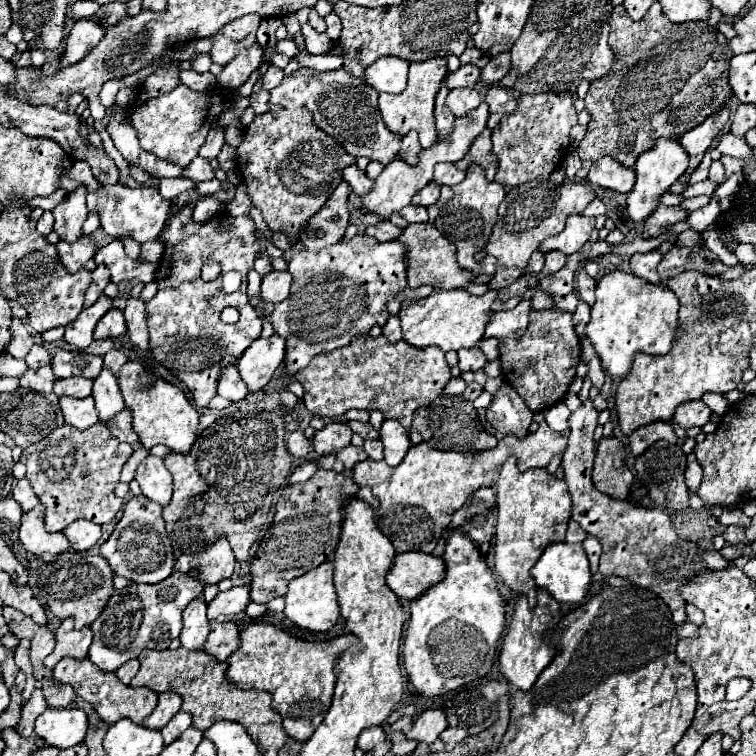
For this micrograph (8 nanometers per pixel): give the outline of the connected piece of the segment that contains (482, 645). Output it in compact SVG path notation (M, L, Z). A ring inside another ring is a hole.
M454 530L444 552L446 580L410 602L410 620L404 638L404 668L418 694L444 696L462 684L484 678L496 658L498 640L506 628L504 602L496 578L468 536Z

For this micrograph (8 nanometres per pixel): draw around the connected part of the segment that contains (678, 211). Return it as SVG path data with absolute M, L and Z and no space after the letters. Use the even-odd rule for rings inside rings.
M658 206L658 210L654 210L644 222L644 238L654 238L662 234L670 224L678 220L686 220L688 216L690 212L680 206Z

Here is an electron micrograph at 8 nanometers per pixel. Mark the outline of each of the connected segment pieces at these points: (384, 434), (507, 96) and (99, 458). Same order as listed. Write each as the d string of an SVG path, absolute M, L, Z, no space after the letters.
M384 420L382 430L380 430L380 440L384 442L384 460L390 466L398 466L402 458L406 456L408 448L412 446L408 432L396 420Z
M492 86L486 92L486 104L490 106L490 116L488 116L488 128L496 128L496 124L516 108L516 96L512 88L502 88L502 86Z
M68 424L46 436L44 440L24 448L22 462L26 464L26 480L32 484L36 496L46 506L46 530L62 532L74 520L86 518L94 524L108 524L122 508L114 488L120 482L120 472L132 454L132 446L120 444L104 424L80 432Z

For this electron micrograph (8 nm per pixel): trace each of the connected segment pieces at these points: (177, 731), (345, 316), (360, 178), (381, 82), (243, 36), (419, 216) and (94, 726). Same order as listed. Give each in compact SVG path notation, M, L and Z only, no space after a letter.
M178 712L170 722L168 722L168 726L164 726L160 732L162 732L162 736L164 736L164 744L172 744L186 728L190 728L192 726L192 716L188 716L186 712Z
M356 236L350 242L338 242L334 246L326 246L318 252L300 250L288 262L288 272L292 274L290 296L274 306L270 314L270 324L274 326L278 336L286 338L286 372L294 376L300 368L308 366L308 362L326 350L336 350L358 334L368 334L374 324L384 326L388 320L388 296L402 292L408 286L406 278L406 246L398 240L378 242L370 236Z
M356 164L346 166L344 172L342 172L342 176L344 176L344 180L346 180L348 186L350 186L350 204L360 210L360 200L362 200L362 196L372 188L374 182L372 182Z
M384 56L374 60L366 68L366 78L368 84L374 86L378 92L388 92L388 94L400 94L406 88L406 78L408 78L408 60L396 58L396 56Z
M248 14L242 16L240 20L232 20L230 24L224 24L224 28L220 28L220 32L216 32L216 36L212 36L212 50L210 56L216 64L228 64L228 60L232 60L232 56L236 56L236 52L240 48L248 48L256 42L256 30L260 24L260 16L256 14Z
M410 204L408 208L402 208L400 214L408 220L408 222L428 222L428 210Z
M76 698L72 706L74 706L74 708L84 710L84 712L88 714L88 722L90 722L90 726L88 726L88 734L86 734L84 744L102 744L102 738L104 738L104 734L108 732L108 728L110 728L110 726L98 718L96 710L94 710L86 700Z

